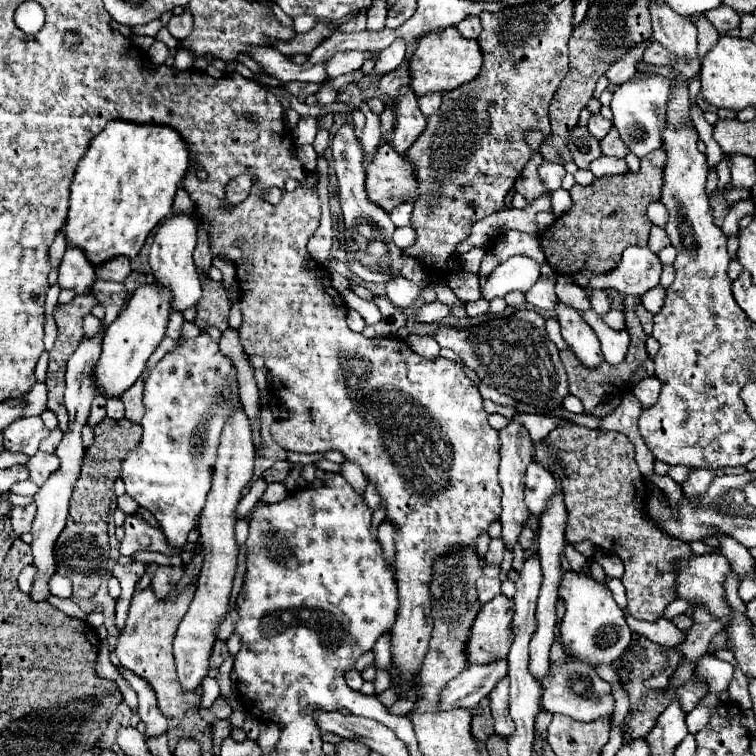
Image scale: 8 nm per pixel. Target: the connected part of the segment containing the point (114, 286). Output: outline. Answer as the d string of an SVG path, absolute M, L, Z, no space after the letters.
M97 280L93 284L91 296L105 306L107 314L105 314L105 328L119 316L125 300L127 300L127 288L125 284L117 284L117 282L103 282Z

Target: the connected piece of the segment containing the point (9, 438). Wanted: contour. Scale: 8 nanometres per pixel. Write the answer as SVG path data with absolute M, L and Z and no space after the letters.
M41 416L23 418L21 422L9 424L9 428L3 430L3 436L7 450L33 454L39 450L39 444L49 436L49 428L43 424Z

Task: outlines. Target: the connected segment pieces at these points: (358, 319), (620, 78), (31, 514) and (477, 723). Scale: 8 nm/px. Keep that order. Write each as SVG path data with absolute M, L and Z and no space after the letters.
M347 310L347 324L349 324L349 328L351 330L355 330L355 332L363 332L363 328L367 326L365 324L365 320L363 320L363 316L357 312L357 310Z
M645 40L645 42L641 42L641 44L631 48L621 60L618 60L617 63L609 68L606 72L607 78L617 85L631 79L636 71L635 64L642 60L643 52L649 42L651 41Z
M27 504L27 506L15 506L9 514L9 520L11 520L11 526L13 526L13 532L17 536L23 536L31 530L31 522L35 518L35 506L33 504Z
M483 698L473 710L473 722L471 722L471 732L477 740L487 740L487 736L493 734L493 718L491 718L491 708L489 708L489 698Z

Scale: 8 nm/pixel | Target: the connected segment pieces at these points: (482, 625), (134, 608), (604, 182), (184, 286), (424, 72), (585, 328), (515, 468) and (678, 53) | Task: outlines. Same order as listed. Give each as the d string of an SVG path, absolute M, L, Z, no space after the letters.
M499 594L483 604L467 642L467 658L471 664L485 664L509 654L513 640L513 598Z
M197 576L187 586L179 588L179 592L171 598L157 598L155 590L151 586L143 588L143 590L135 590L135 594L131 598L125 630L121 632L119 642L117 642L119 662L125 668L133 670L137 676L145 678L153 686L157 700L159 700L159 708L167 718L181 720L187 710L199 708L201 696L203 696L203 686L197 686L197 690L193 690L193 694L189 694L187 690L181 690L181 686L177 682L175 658L173 658L173 638L175 638L181 618L185 616L191 600L193 600L195 588L197 588Z
M659 148L641 160L639 172L597 178L591 186L575 184L571 188L573 208L541 236L541 246L551 268L557 274L569 276L579 270L611 272L621 262L627 246L645 246L653 226L647 218L647 206L661 196L665 162L667 154Z
M171 214L169 218L163 220L151 244L151 252L149 252L151 270L155 278L173 292L173 310L189 308L197 304L201 298L201 282L197 278L193 261L193 252L197 244L197 228L199 228L199 218L187 214Z
M445 28L441 32L429 32L417 40L417 48L411 56L409 70L411 70L411 88L417 96L423 96L427 92L449 92L459 88L461 84L473 80L483 64L483 54L477 40L461 38L459 30Z
M561 300L555 302L555 312L561 322L561 334L565 342L573 348L577 358L585 366L597 366L603 360L601 346L595 330L583 320L581 312Z
M509 420L505 428L499 430L499 442L501 442L501 466L499 466L499 484L503 488L503 498L501 498L501 526L503 526L503 542L509 544L511 548L517 544L517 536L529 516L529 510L523 502L523 480L525 480L525 468L533 460L533 446L535 442L529 436L529 430L515 420Z
M651 2L649 10L653 22L653 38L675 56L675 62L669 66L671 72L675 72L675 78L683 78L689 84L701 70L701 58L697 54L697 28L685 16L675 14L667 4Z

